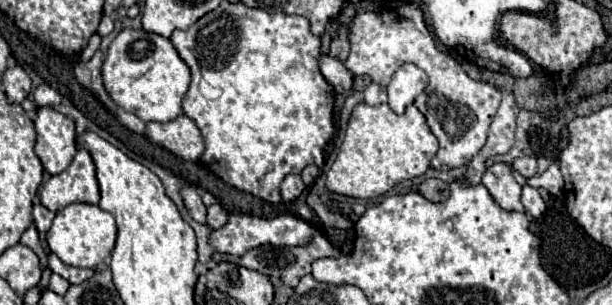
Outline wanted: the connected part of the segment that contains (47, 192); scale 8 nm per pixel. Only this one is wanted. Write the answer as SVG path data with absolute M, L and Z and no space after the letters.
M78 149L70 167L50 177L40 191L40 201L50 211L60 211L70 203L92 203L100 201L100 187L96 181L96 167L86 149Z

